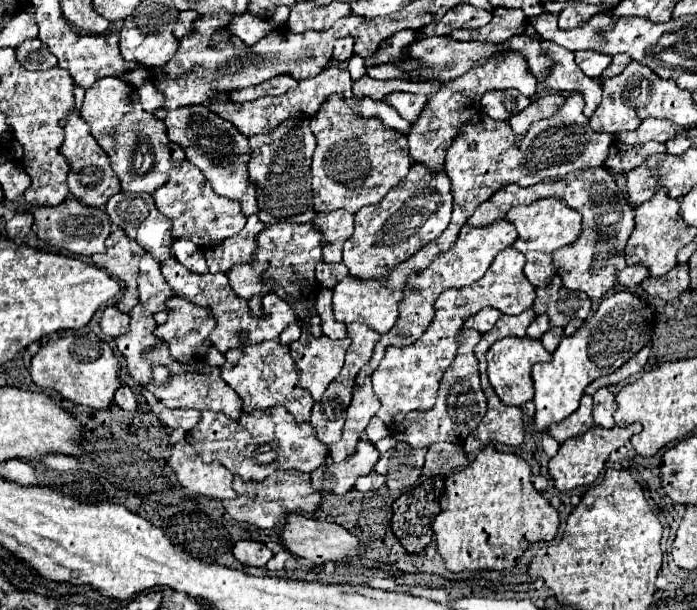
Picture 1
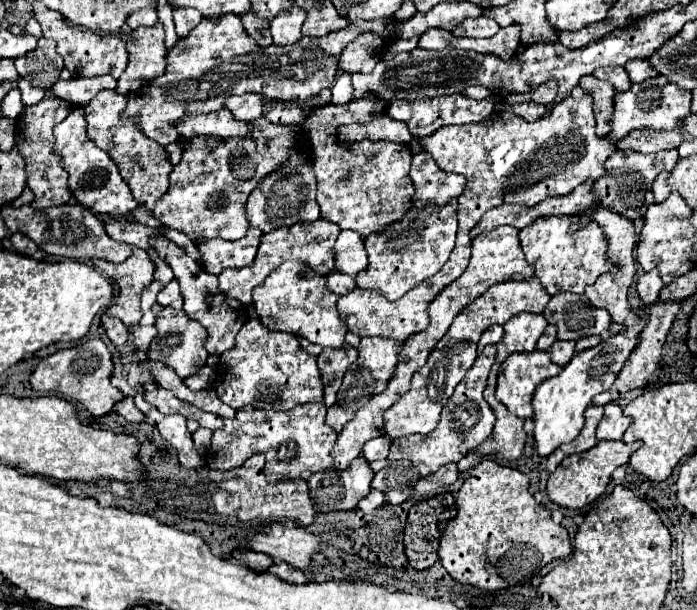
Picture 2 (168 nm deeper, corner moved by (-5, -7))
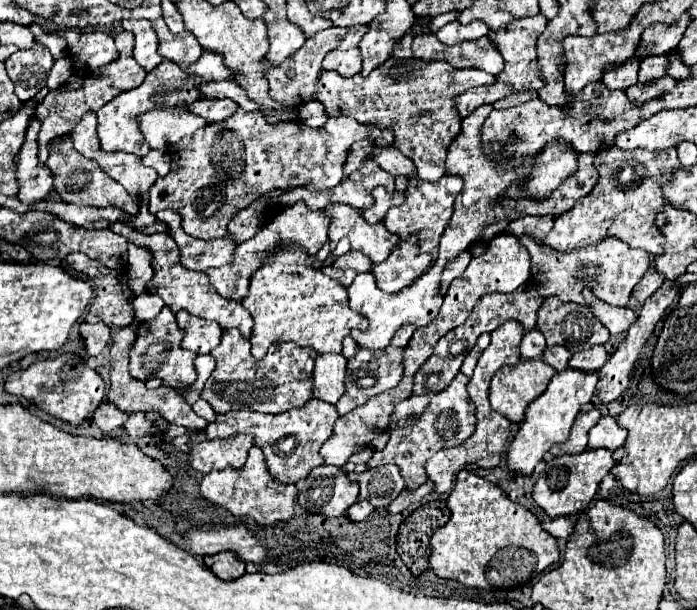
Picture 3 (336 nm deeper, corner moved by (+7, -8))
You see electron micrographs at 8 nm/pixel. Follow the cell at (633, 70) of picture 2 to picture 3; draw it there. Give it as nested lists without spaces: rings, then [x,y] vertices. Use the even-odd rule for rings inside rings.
[[[646,56],[640,64],[640,72],[638,72],[638,80],[640,82],[648,82],[648,80],[656,80],[660,76],[666,74],[668,70],[668,58],[666,56]]]

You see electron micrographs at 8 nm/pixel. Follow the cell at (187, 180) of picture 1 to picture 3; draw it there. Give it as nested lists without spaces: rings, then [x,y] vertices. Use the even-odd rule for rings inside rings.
[[[238,108],[226,120],[208,124],[206,128],[200,128],[192,136],[184,136],[178,144],[174,144],[170,152],[172,168],[168,176],[158,178],[150,188],[150,212],[176,210],[182,214],[182,228],[186,234],[202,240],[224,238],[228,222],[264,192],[292,190],[298,186],[312,186],[318,192],[326,192],[340,184],[348,148],[356,140],[364,140],[368,136],[376,138],[376,144],[380,146],[392,144],[392,132],[376,132],[376,128],[366,128],[348,116],[328,118],[328,122],[320,128],[304,128],[300,122],[270,126],[260,112],[246,112]]]

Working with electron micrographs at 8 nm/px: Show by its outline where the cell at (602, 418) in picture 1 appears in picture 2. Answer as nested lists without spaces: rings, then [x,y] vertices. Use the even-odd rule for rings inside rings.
[[[606,403],[604,405],[604,417],[598,423],[596,435],[598,439],[622,439],[624,431],[628,429],[630,419],[622,413],[622,407],[616,403]]]

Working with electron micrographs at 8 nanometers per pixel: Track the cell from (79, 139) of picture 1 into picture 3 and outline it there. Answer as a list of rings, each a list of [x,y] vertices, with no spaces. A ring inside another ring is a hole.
[[[62,136],[62,138],[58,138],[58,142],[60,142],[60,150],[50,150],[50,158],[48,158],[46,166],[52,172],[54,190],[60,194],[60,198],[64,202],[92,204],[92,206],[98,206],[98,208],[116,206],[130,216],[138,214],[138,204],[132,200],[132,196],[128,192],[124,192],[124,188],[120,184],[116,184],[116,180],[112,180],[110,176],[104,176],[104,172],[100,168],[96,168],[94,160],[84,160],[84,156],[80,156],[72,148],[70,136]]]

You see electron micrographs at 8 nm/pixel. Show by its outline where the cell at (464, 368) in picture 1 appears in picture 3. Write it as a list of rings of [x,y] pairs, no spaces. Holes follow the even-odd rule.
[[[462,372],[456,374],[456,378],[440,394],[432,396],[432,402],[426,406],[426,412],[422,412],[420,416],[400,420],[400,424],[390,432],[390,440],[386,448],[374,452],[374,456],[366,462],[366,468],[396,464],[400,466],[402,478],[406,482],[406,490],[416,490],[420,484],[424,484],[426,460],[442,448],[454,448],[456,444],[462,444],[464,440],[468,440],[468,436],[472,436],[476,428],[474,404],[466,392],[466,384],[468,384],[468,376],[464,376]]]

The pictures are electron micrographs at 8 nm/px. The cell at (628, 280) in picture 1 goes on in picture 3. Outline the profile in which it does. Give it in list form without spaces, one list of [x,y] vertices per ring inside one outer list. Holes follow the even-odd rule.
[[[648,270],[648,274],[644,274],[644,278],[640,280],[640,284],[636,286],[634,296],[636,296],[640,302],[644,302],[648,296],[652,296],[652,294],[662,286],[662,282],[664,282],[664,276],[662,276],[660,272]]]

